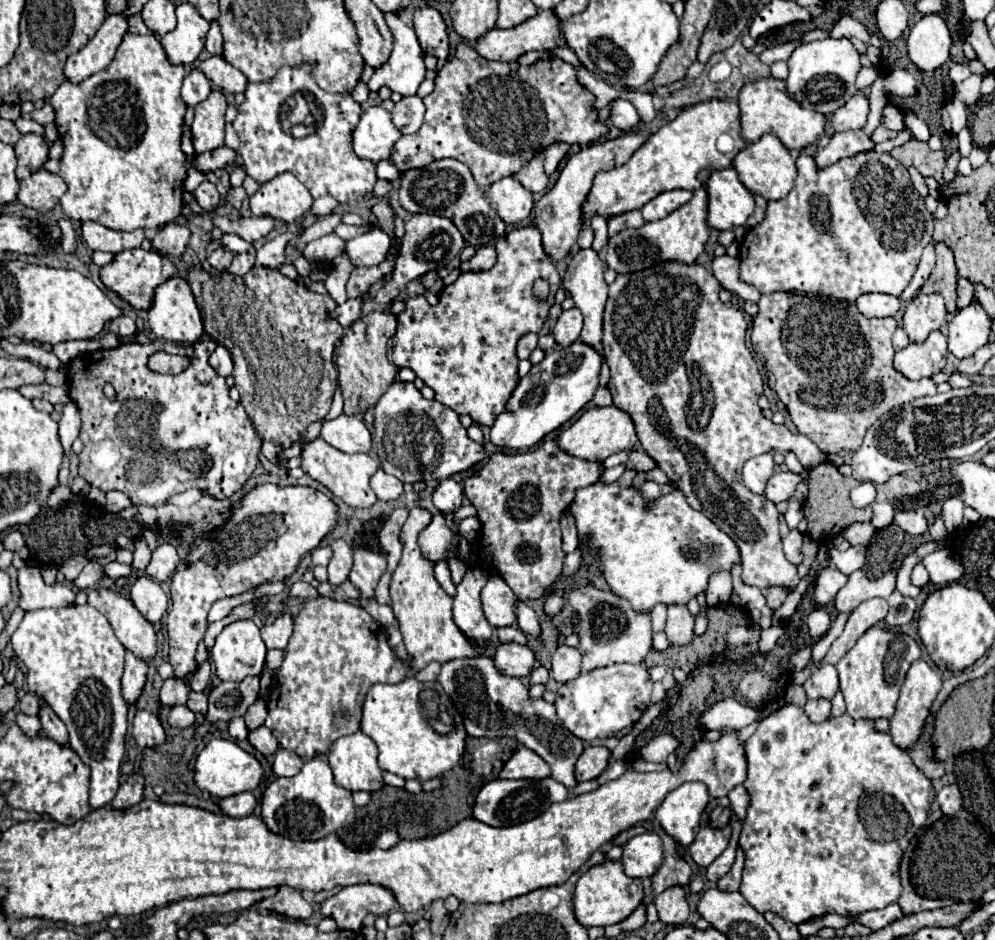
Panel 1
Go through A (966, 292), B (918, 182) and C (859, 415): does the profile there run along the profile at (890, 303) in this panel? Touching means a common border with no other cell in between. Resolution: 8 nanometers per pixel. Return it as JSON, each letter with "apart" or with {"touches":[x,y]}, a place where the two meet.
{"A":"apart","B":"apart","C":{"touches":[871,317]}}

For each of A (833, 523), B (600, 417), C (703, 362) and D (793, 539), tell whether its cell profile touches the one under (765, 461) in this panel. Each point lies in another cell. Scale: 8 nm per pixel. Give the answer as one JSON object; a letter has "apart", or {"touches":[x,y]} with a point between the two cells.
{"A":"apart","B":"apart","C":{"touches":[741,473]},"D":"apart"}

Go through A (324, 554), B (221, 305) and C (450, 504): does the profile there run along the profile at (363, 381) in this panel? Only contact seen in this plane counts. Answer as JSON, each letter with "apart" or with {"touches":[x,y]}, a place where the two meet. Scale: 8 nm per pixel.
{"A":"apart","B":{"touches":[337,373]},"C":"apart"}

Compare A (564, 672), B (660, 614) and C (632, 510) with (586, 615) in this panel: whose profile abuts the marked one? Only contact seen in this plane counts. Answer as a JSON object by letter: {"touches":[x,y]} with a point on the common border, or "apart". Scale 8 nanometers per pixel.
{"A":{"touches":[581,659]},"B":{"touches":[650,623]},"C":{"touches":[628,603]}}

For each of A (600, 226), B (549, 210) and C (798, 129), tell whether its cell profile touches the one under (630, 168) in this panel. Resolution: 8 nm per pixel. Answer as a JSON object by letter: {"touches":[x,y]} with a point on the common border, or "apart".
{"A":{"touches":[597,213]},"B":{"touches":[605,171]},"C":{"touches":[739,121]}}

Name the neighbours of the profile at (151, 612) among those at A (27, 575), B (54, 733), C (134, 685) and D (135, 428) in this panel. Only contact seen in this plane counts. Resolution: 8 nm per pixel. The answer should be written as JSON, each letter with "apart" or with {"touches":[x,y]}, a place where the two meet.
{"A":"apart","B":"apart","C":"apart","D":"apart"}

